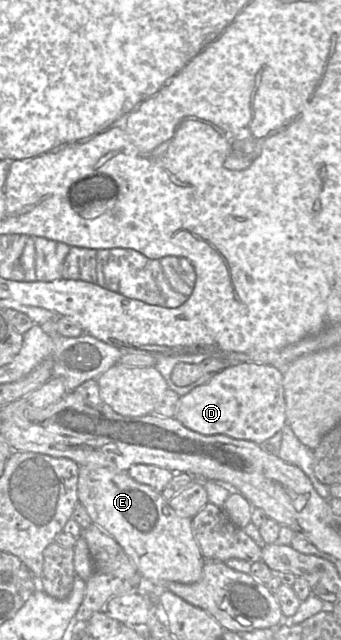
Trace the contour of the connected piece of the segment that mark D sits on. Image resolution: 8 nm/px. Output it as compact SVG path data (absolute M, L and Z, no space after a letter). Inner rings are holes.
M261 363L228 365L205 384L180 396L174 418L203 435L223 434L259 445L286 424L283 372Z

